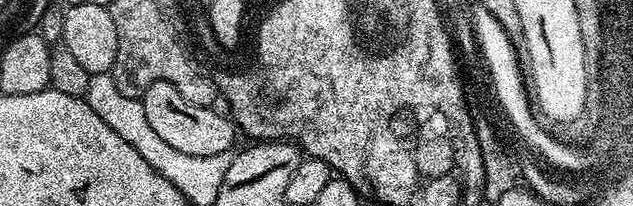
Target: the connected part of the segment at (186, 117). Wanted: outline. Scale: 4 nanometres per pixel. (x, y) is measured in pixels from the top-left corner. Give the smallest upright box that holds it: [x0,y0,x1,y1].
[142,82,237,156]

